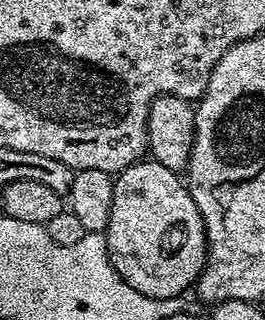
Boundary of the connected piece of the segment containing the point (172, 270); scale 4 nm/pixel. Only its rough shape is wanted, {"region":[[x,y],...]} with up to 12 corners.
{"region":[[176,170],[114,177],[109,259],[180,298],[205,271],[203,216]]}

